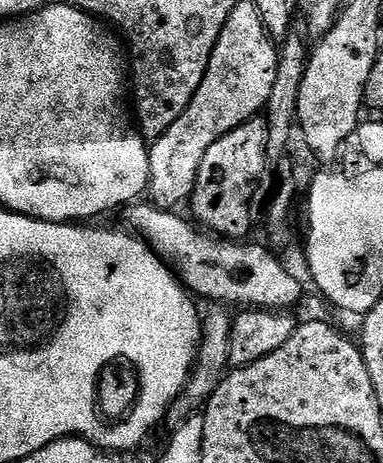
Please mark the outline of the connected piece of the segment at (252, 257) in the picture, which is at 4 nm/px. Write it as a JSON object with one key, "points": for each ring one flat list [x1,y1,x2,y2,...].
{"points":[[149,202,134,203,128,212,130,224,128,227,173,269,190,293,196,294,198,297,206,296,209,300,218,300,221,303,218,305,221,306,241,304,237,306,245,310,293,310,293,307,300,302,300,282,268,252,270,249,264,243,262,243,263,245,249,244,250,242,224,239,202,230,192,219,184,220,183,217,177,216,181,214,176,211,158,208]]}

